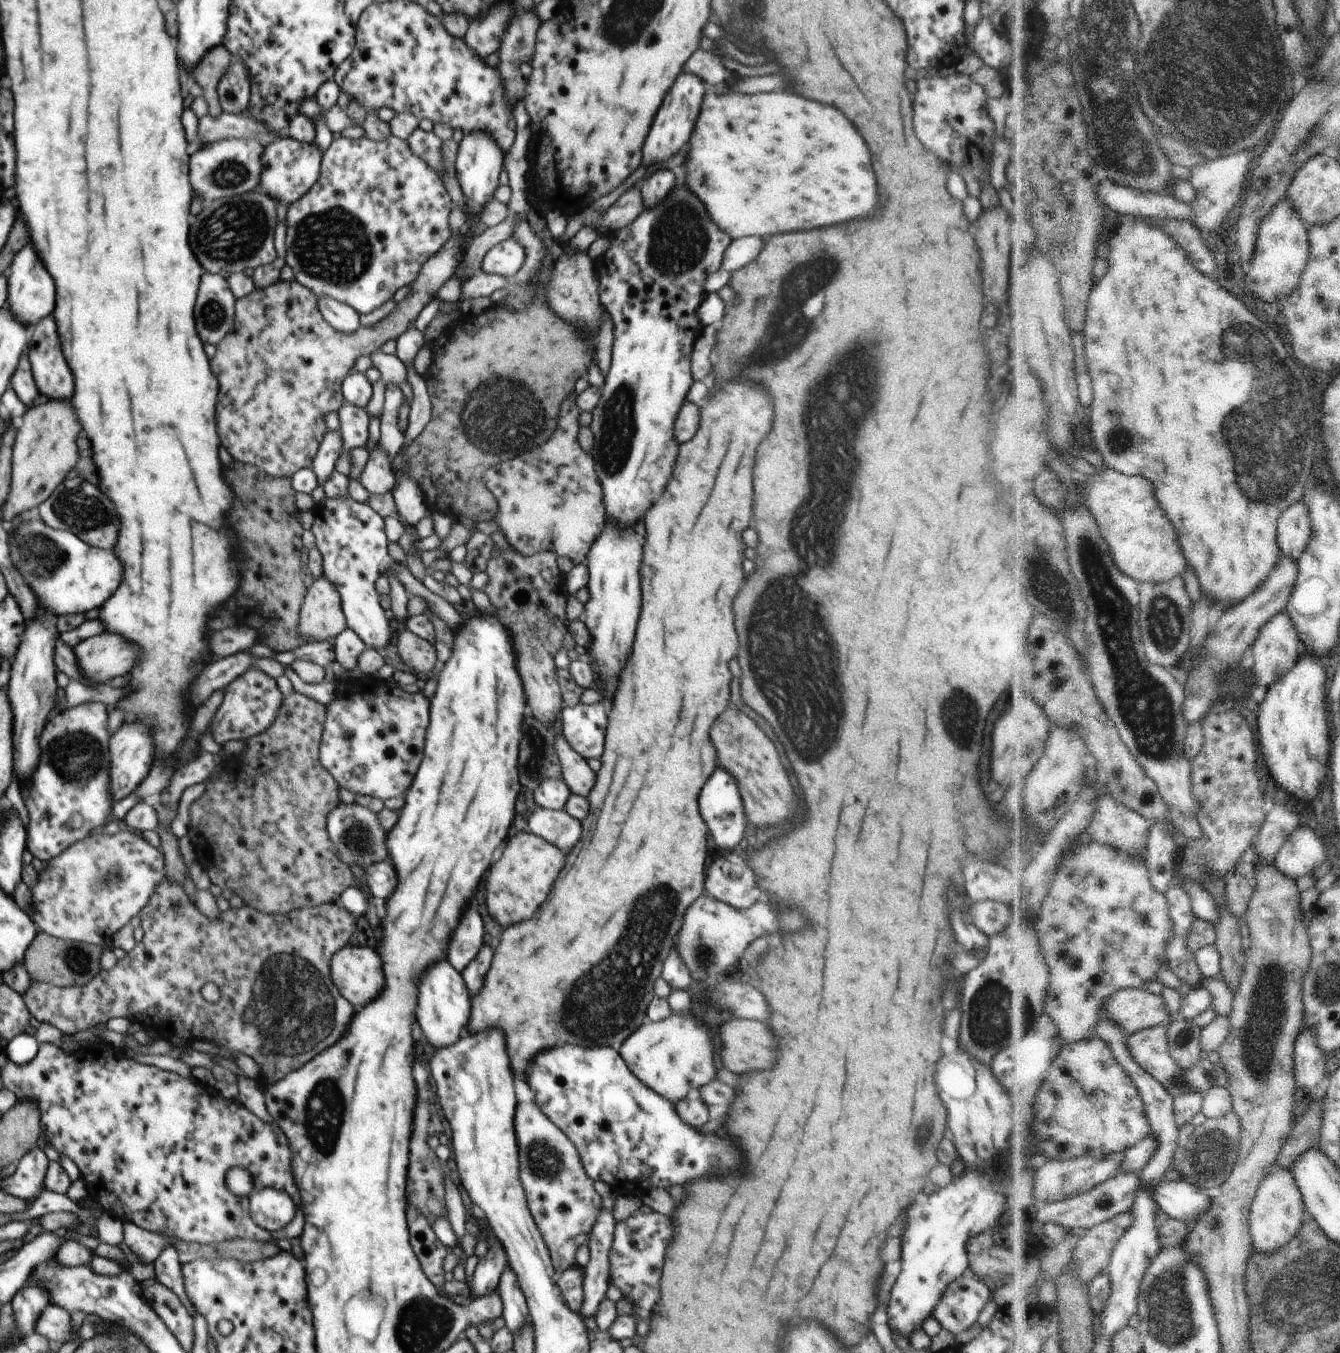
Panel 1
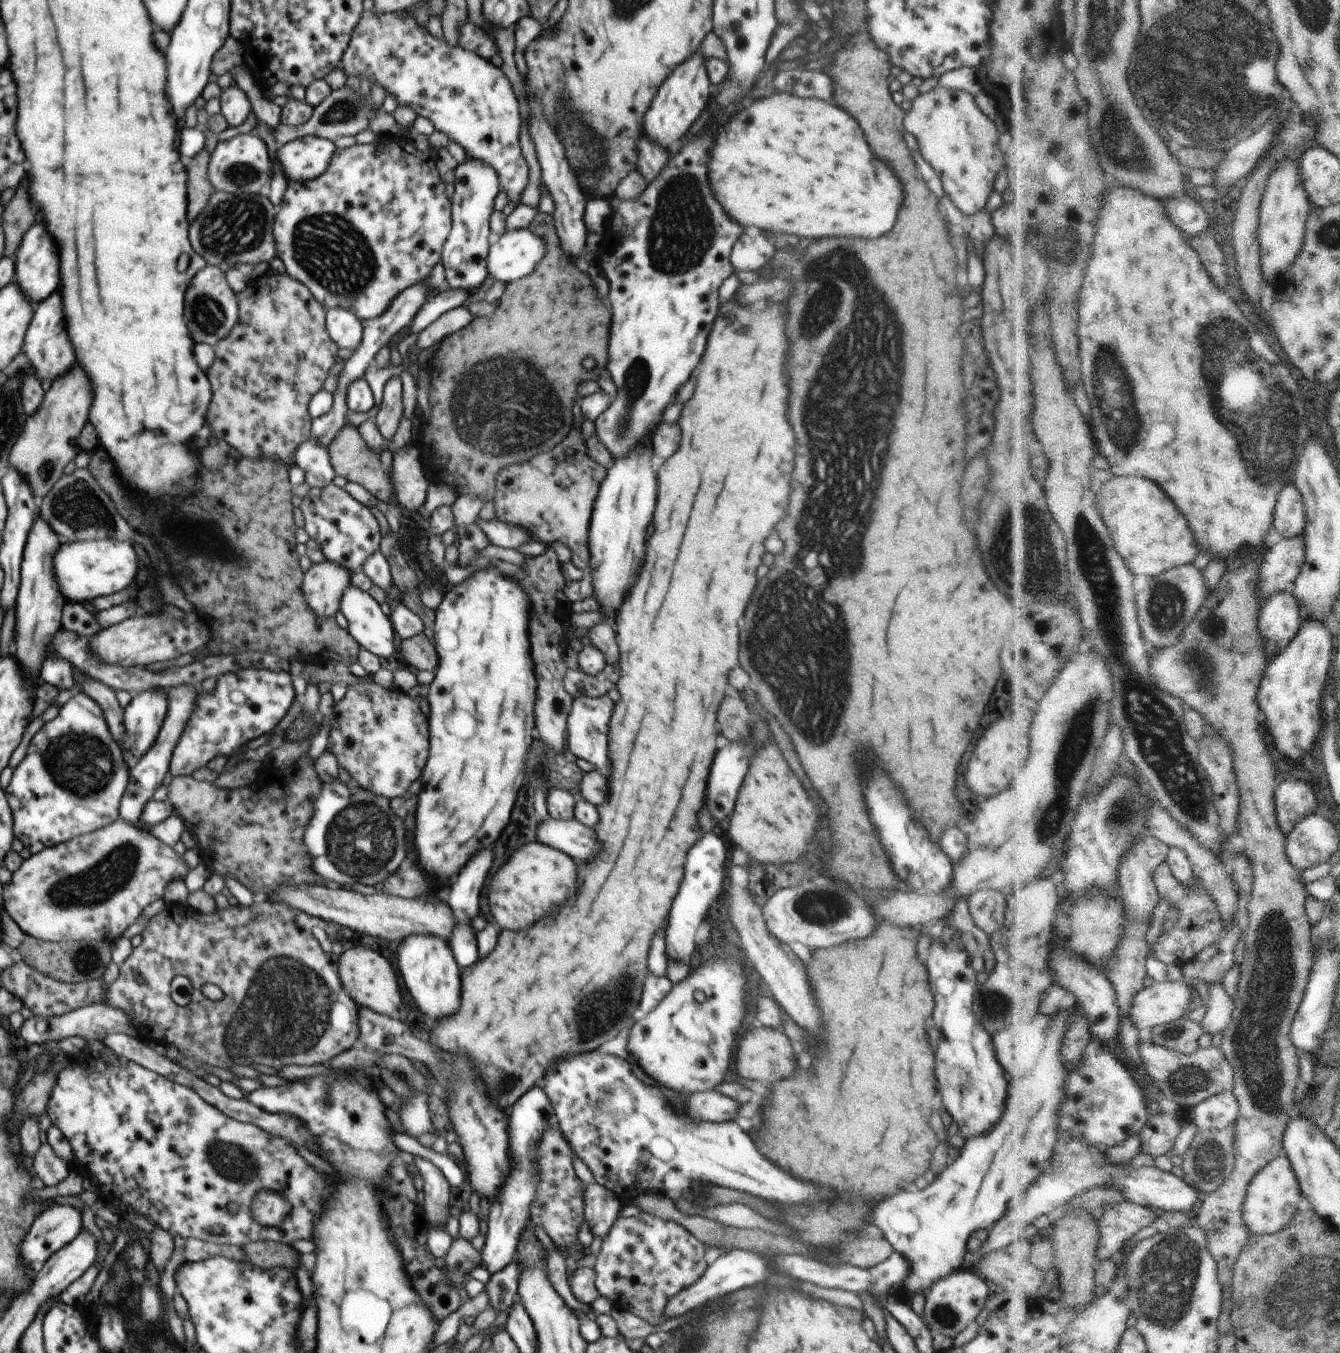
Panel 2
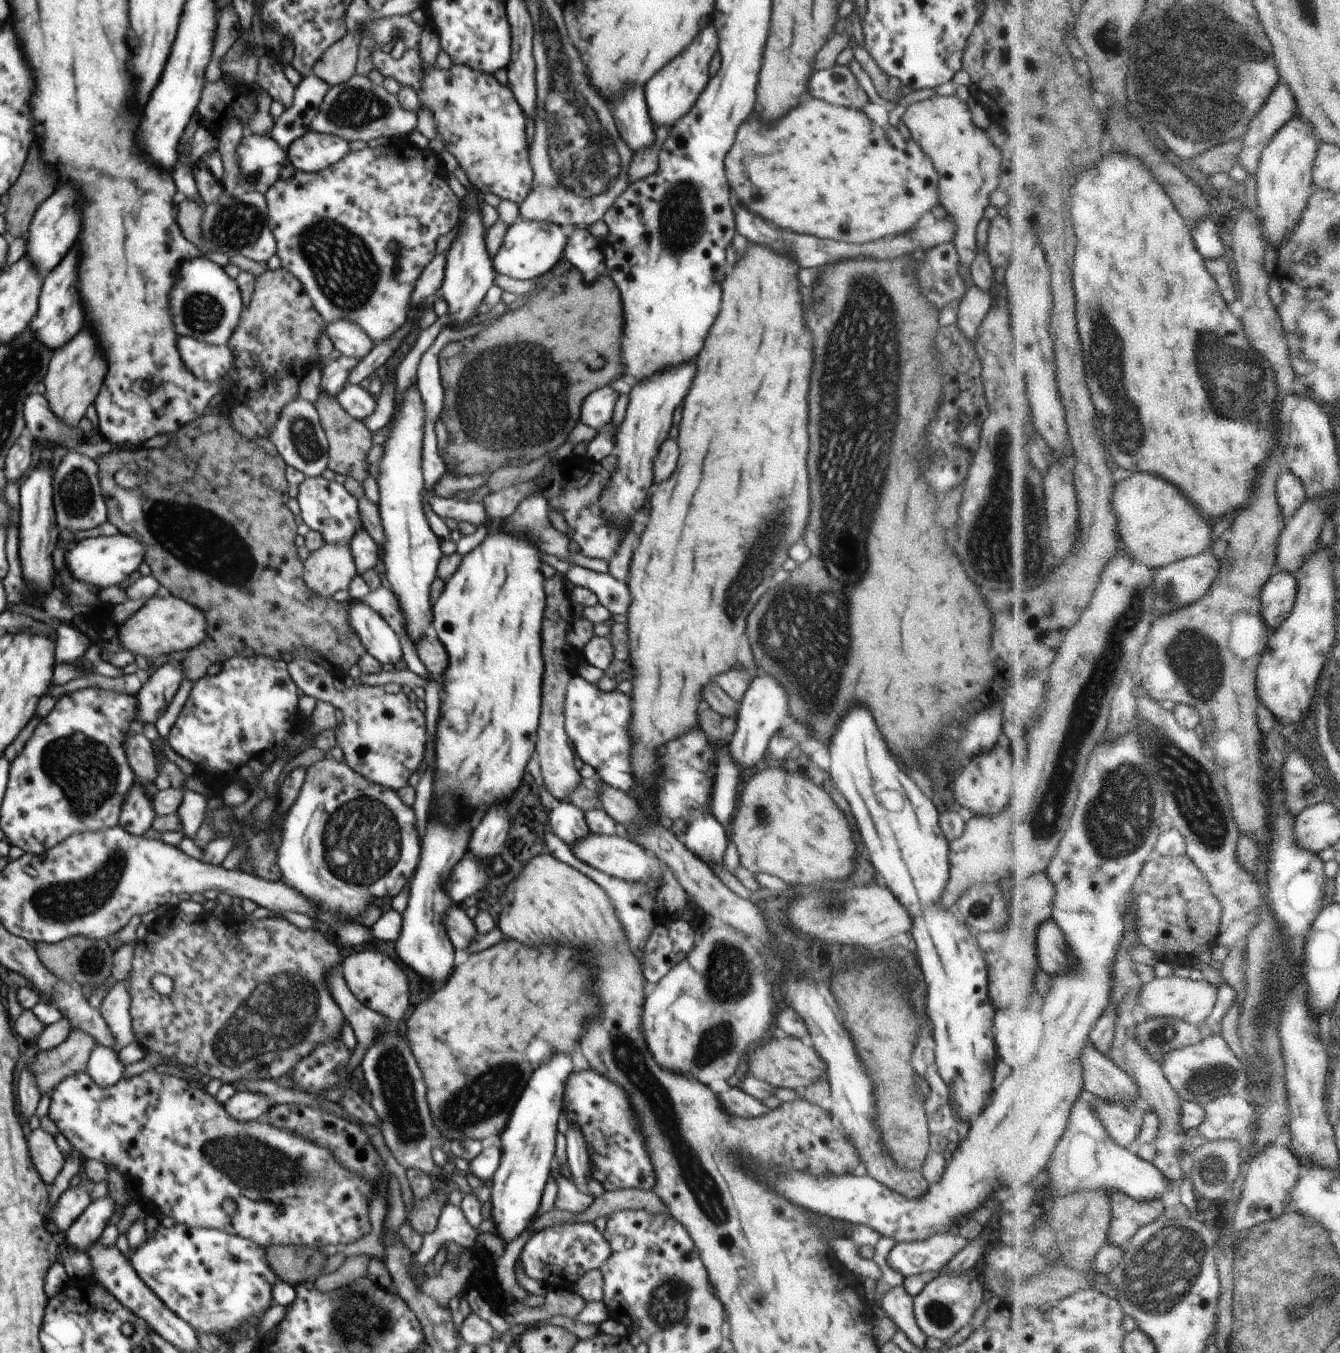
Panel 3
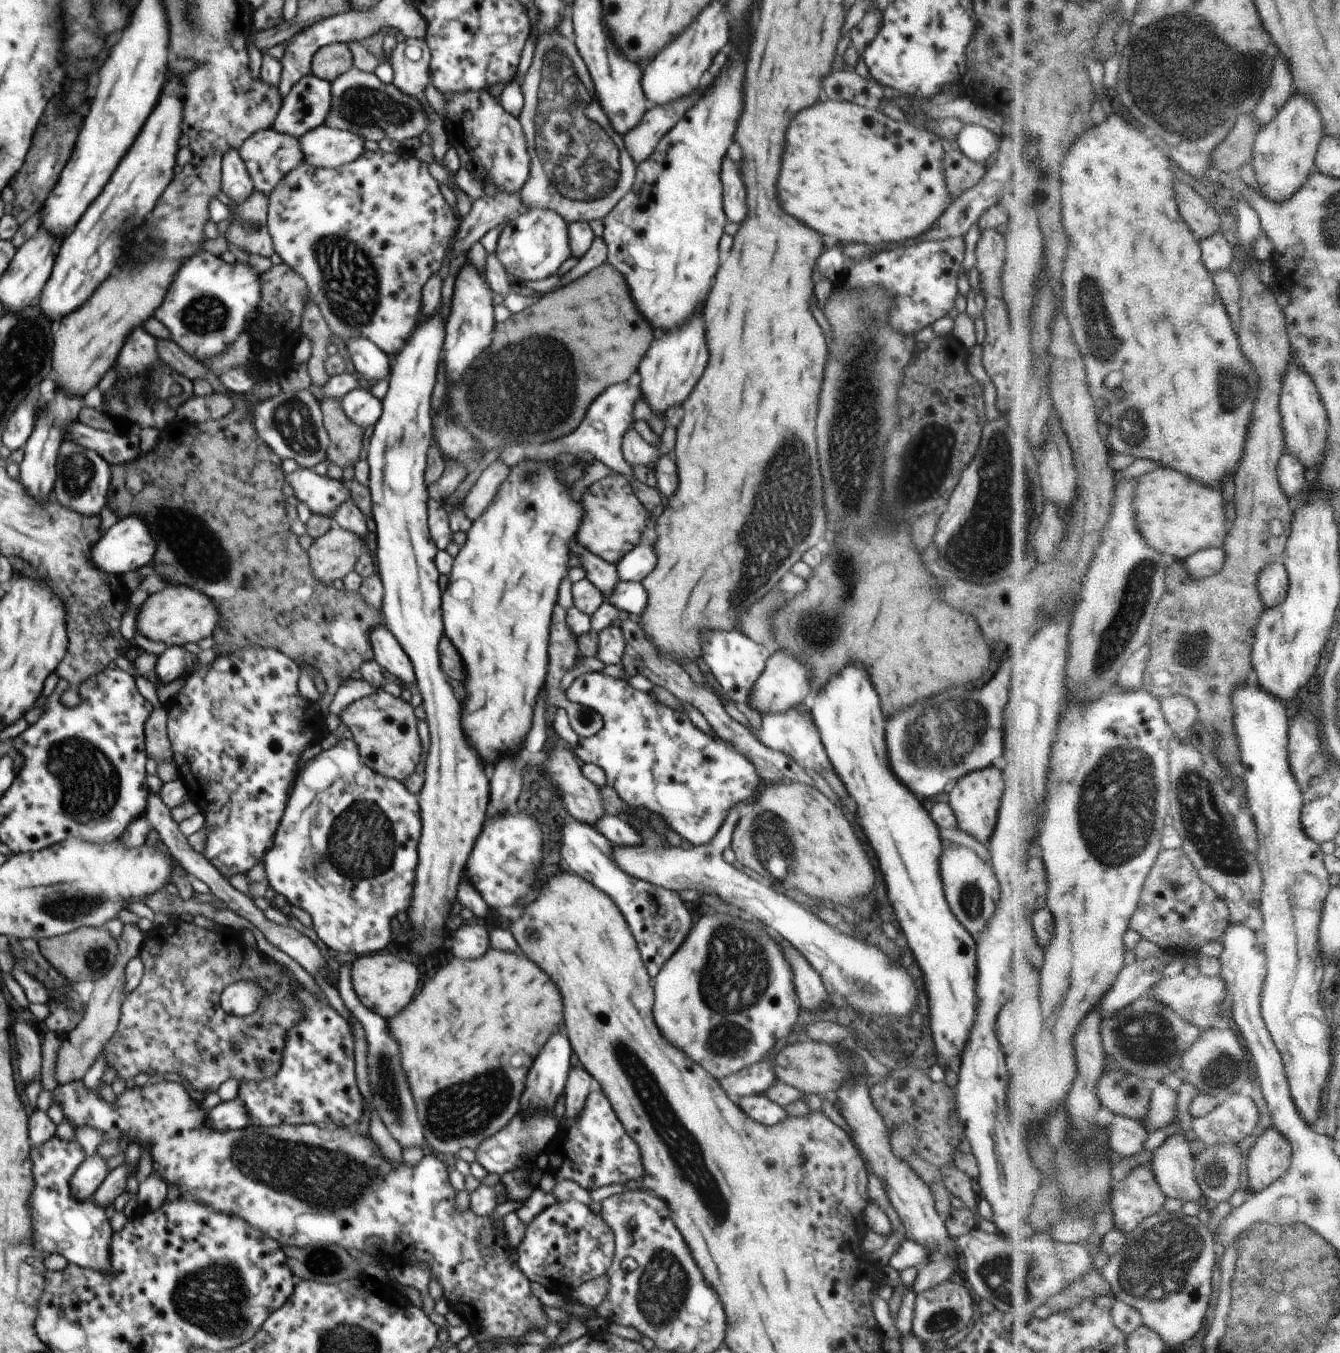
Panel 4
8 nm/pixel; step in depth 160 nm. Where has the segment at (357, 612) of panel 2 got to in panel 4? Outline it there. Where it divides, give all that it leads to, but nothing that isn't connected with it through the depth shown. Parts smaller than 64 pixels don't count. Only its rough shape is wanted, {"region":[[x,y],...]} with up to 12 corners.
{"region":[[382,621],[371,628],[373,658],[398,682],[416,681],[410,658]]}

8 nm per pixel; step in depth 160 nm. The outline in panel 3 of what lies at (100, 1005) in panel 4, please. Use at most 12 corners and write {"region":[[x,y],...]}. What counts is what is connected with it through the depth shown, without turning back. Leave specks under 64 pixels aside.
{"region":[[72,1030],[56,1048],[31,1064],[42,1095],[67,1076],[87,1070],[98,1045]]}

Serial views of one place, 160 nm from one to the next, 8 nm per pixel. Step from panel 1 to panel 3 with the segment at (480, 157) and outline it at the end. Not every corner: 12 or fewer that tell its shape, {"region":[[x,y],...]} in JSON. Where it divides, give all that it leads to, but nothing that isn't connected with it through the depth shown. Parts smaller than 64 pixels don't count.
{"region":[[474,188],[459,199],[441,296],[451,326],[477,316],[494,267]]}

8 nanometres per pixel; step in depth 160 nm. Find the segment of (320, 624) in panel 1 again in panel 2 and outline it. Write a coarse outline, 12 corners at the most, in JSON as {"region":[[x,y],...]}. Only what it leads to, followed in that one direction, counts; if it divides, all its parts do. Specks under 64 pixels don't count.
{"region":[[325,560],[303,578],[303,597],[320,619],[335,618],[350,572]]}

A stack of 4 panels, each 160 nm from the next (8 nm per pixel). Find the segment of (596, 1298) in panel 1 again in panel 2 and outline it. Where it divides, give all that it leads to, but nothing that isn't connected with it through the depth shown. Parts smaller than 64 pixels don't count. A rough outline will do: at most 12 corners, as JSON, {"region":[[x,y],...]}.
{"region":[[598,1183],[585,1185],[585,1222],[604,1238],[622,1208]]}

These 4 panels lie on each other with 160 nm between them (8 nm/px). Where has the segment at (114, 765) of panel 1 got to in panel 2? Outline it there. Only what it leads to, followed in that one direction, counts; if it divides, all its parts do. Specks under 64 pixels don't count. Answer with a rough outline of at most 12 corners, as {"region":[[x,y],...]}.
{"region":[[144,691],[124,709],[124,754],[152,748],[167,713],[165,694]]}

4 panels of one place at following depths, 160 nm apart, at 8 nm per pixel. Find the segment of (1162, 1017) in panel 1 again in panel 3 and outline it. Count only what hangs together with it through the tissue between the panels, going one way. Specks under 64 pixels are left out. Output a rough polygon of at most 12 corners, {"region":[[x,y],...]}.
{"region":[[1150,977],[1139,1002],[1147,1018],[1200,1027],[1219,989],[1206,979]]}

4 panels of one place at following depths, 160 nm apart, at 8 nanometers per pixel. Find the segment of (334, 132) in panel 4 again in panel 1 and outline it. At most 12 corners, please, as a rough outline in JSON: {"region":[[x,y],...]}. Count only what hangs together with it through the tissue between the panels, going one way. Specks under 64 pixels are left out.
{"region":[[290,136],[262,153],[259,190],[291,205],[320,176],[323,152]]}

